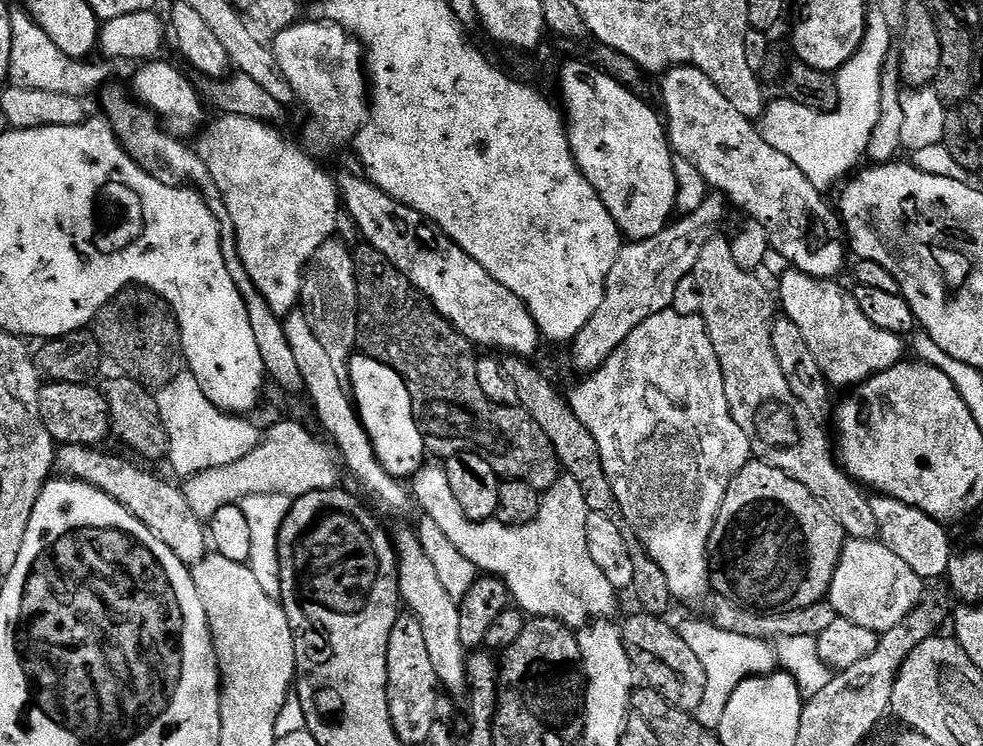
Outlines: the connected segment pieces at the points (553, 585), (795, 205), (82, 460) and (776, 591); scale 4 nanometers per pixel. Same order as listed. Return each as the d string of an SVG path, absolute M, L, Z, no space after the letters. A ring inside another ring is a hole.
M440 466L421 468L411 477L410 492L421 513L434 520L463 557L470 558L481 573L499 576L504 581L515 607L529 617L560 620L579 630L615 614L618 590L610 586L606 574L598 570L598 562L590 558L586 542L586 518L590 510L586 498L582 498L582 488L572 476L561 475L541 495L538 518L521 528L512 528L495 518L466 518L462 506L458 506L458 498L454 498L454 490L450 490L450 478Z
M687 66L669 68L659 77L660 100L664 103L662 116L666 121L666 135L675 155L694 162L709 189L724 197L729 205L741 208L748 220L758 222L766 230L771 251L782 254L786 262L797 272L805 272L815 280L831 280L839 277L844 268L846 240L842 235L842 221L827 204L825 193L811 185L810 179L781 151L770 146L760 133L759 127L749 117L738 114L730 106L730 98L702 74L702 70Z
M66 444L56 449L55 471L61 477L80 480L83 484L102 490L102 494L114 498L114 502L134 514L134 518L138 518L138 522L142 522L142 526L146 526L146 530L150 530L158 542L170 546L183 564L191 566L198 563L209 555L210 536L205 521L200 520L194 510L190 510L187 491L158 480L152 473L139 468L142 467L139 463L136 464L116 456L103 456L100 450L86 444Z
M753 458L746 466L742 466L742 470L738 470L738 474L730 482L730 486L726 490L726 498L722 498L722 510L718 510L714 530L708 539L708 575L711 591L738 606L749 608L751 612L767 614L769 612L802 610L802 606L821 603L827 597L828 587L832 584L834 570L840 561L845 543L846 537L842 526L838 526L838 522L834 522L832 515L820 505L818 498L814 498L814 494L810 494L810 490L806 490L806 486L802 486L802 482L790 478L790 474L786 474L766 462Z

